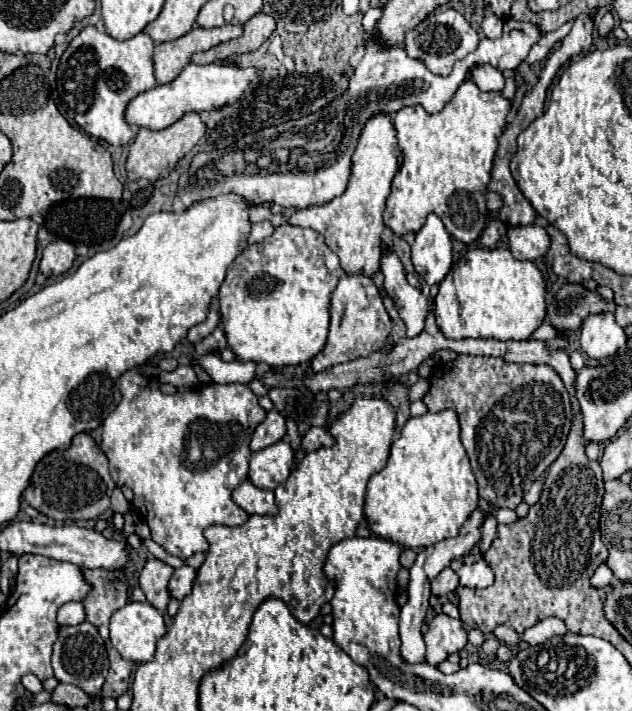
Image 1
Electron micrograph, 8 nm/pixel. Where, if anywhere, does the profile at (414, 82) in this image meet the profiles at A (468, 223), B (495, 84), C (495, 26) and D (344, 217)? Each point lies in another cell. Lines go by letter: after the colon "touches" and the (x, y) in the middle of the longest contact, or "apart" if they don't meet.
A: touches (437, 111)
B: touches (486, 63)
C: touches (497, 37)
D: touches (350, 164)

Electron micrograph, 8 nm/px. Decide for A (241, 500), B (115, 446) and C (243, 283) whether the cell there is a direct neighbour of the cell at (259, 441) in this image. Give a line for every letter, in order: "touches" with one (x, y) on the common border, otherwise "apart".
A: apart
B: touches (254, 431)
C: apart

